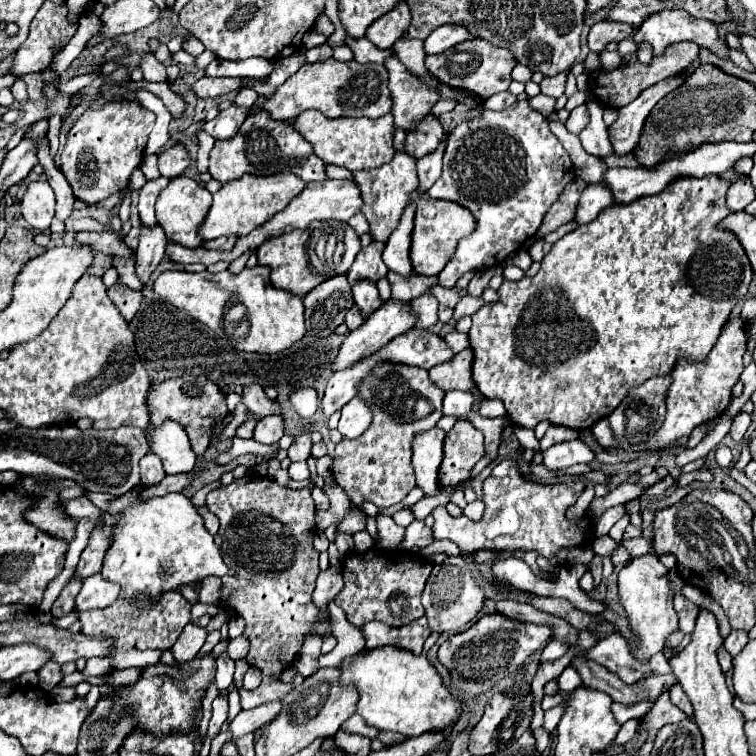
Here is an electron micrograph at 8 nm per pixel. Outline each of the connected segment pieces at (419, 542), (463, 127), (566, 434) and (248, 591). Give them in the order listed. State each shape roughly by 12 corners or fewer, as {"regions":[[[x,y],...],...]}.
{"regions":[[[424,520],[406,528],[404,550],[426,548],[434,542],[432,528]],[[528,102],[446,140],[428,190],[476,220],[438,274],[502,264],[574,166]],[[550,425],[539,441],[543,452],[560,442],[578,438],[578,431]],[[256,474],[212,490],[222,606],[244,620],[242,710],[280,700],[304,636],[332,634],[310,488]]]}

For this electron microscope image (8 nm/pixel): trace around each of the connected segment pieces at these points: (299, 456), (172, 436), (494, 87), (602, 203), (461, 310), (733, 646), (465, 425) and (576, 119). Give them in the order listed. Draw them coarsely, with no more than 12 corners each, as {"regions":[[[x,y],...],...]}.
{"regions":[[[310,432],[294,438],[288,450],[292,462],[306,460],[312,450]],[[174,420],[146,430],[166,474],[194,470],[196,454]],[[480,38],[426,56],[440,84],[486,100],[516,60]],[[588,184],[580,196],[574,222],[592,222],[612,204],[604,184]],[[464,296],[454,318],[472,316],[484,306],[482,298]],[[740,630],[724,640],[726,648],[732,656],[746,646],[748,634]],[[458,420],[444,438],[444,490],[468,482],[484,434]],[[586,104],[574,108],[566,120],[566,130],[580,134],[588,126]]]}

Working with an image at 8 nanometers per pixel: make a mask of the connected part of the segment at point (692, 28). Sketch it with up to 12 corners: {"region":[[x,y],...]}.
{"region":[[684,10],[652,14],[636,32],[654,54],[694,40],[722,60],[730,48],[716,24]]}

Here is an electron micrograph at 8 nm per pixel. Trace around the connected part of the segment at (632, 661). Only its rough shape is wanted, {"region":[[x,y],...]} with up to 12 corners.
{"region":[[620,632],[600,640],[586,658],[632,684],[646,676]]}

